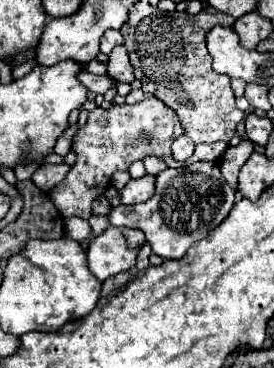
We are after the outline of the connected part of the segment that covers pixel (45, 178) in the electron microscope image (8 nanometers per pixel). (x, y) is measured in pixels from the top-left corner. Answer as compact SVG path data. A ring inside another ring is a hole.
M41 164L39 170L33 174L33 182L43 190L49 192L55 188L67 174L69 166L67 164Z

